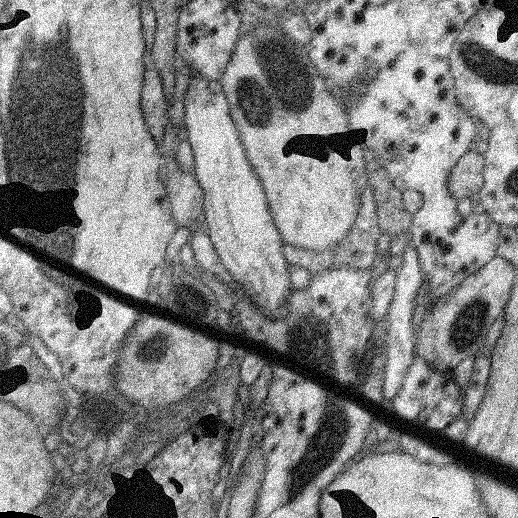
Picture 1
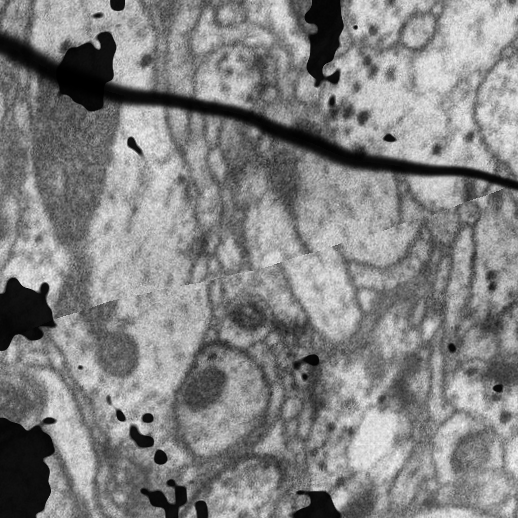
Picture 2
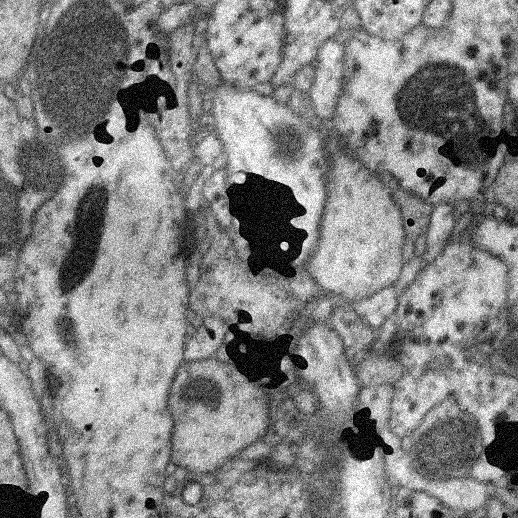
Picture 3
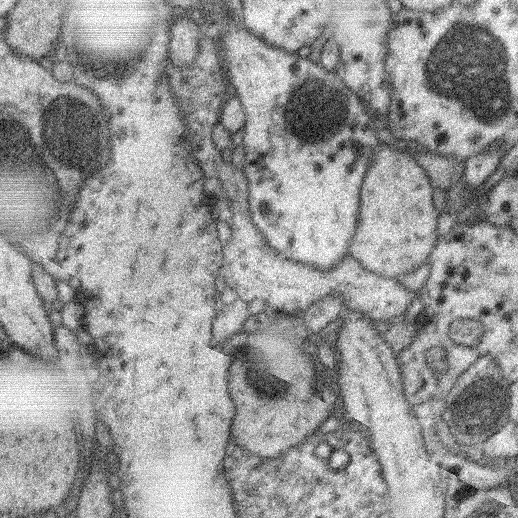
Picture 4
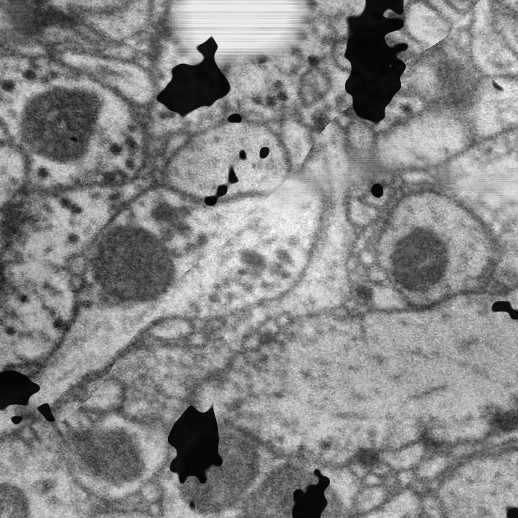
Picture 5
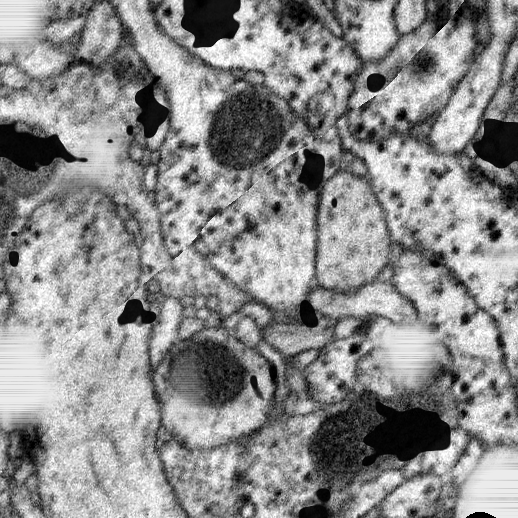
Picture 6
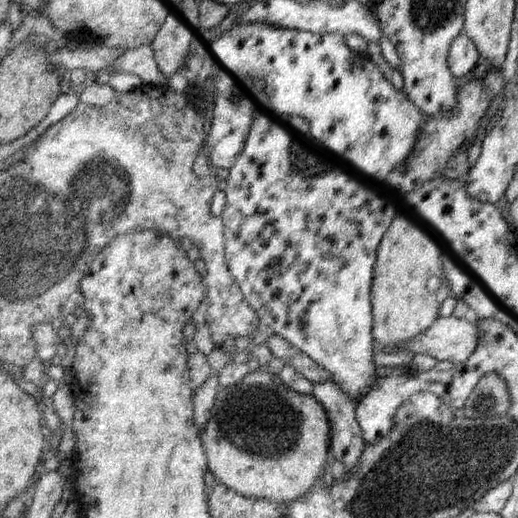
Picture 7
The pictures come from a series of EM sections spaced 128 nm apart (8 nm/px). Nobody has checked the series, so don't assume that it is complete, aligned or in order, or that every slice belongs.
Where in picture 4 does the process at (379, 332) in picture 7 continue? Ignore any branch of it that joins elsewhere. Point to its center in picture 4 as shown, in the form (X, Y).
(400, 227)

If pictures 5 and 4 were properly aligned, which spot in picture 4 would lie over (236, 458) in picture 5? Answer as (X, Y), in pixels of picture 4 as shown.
(90, 156)

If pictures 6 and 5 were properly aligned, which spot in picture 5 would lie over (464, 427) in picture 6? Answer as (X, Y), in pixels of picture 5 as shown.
(408, 10)

